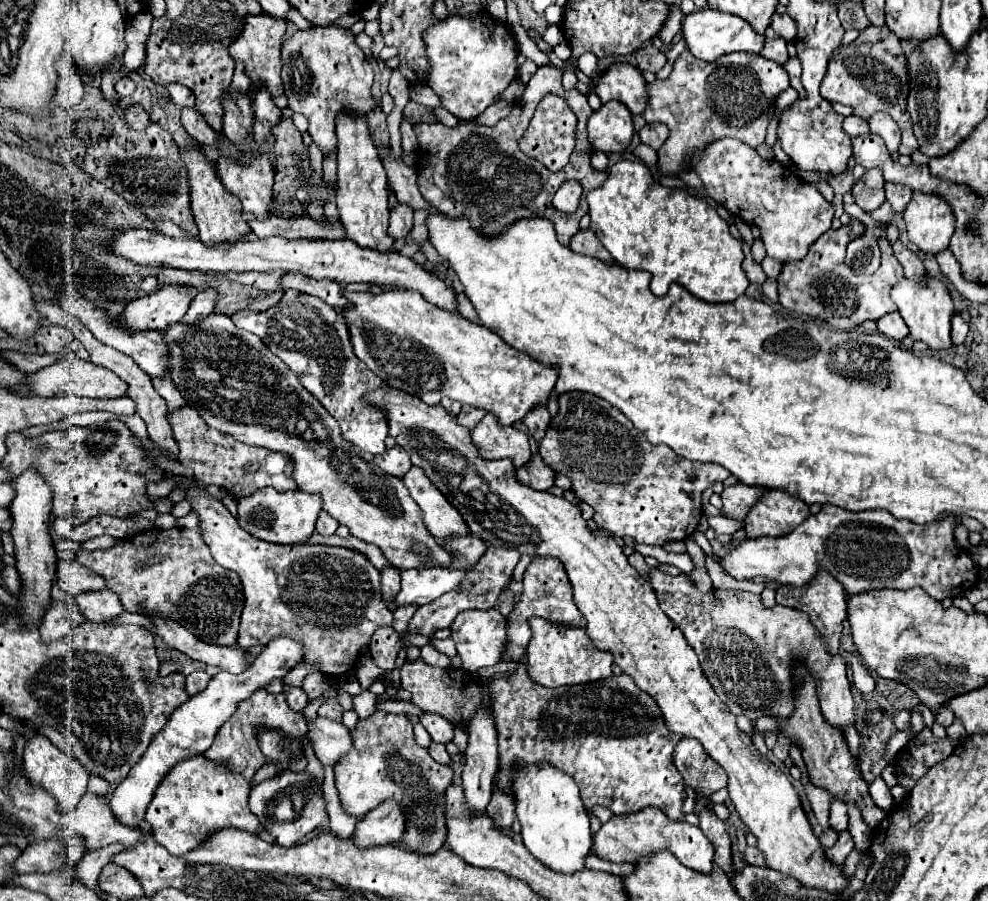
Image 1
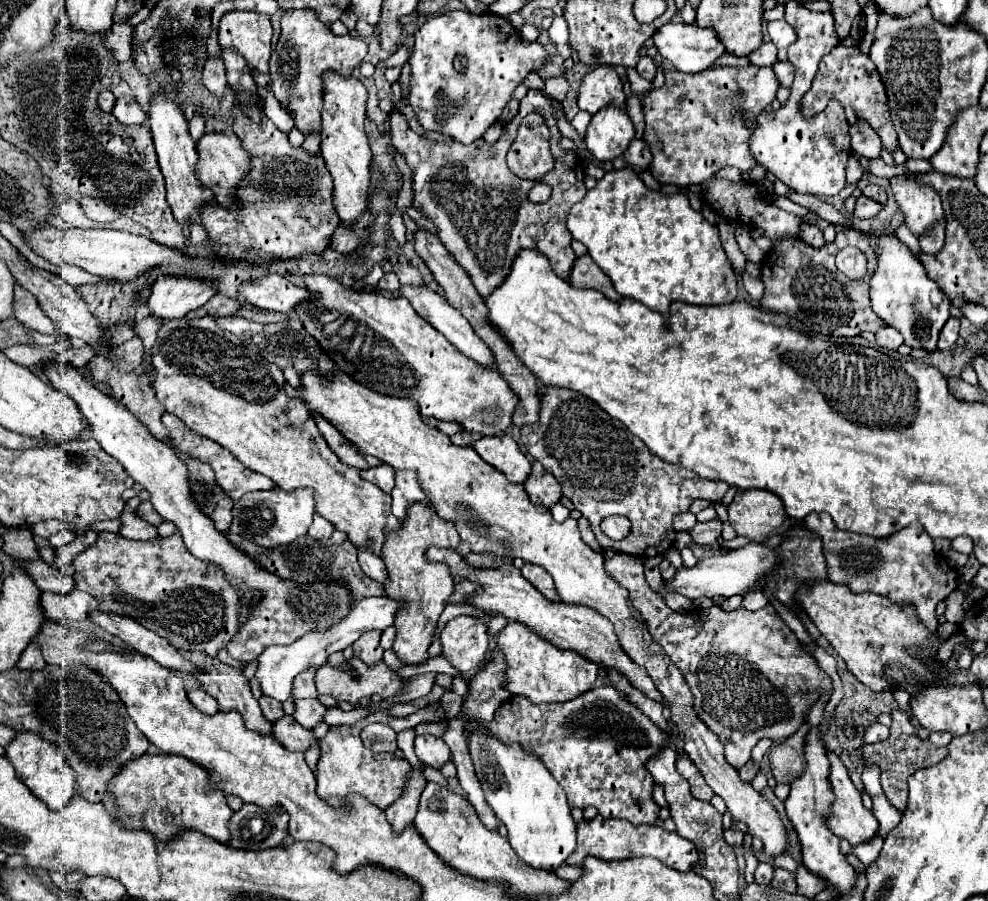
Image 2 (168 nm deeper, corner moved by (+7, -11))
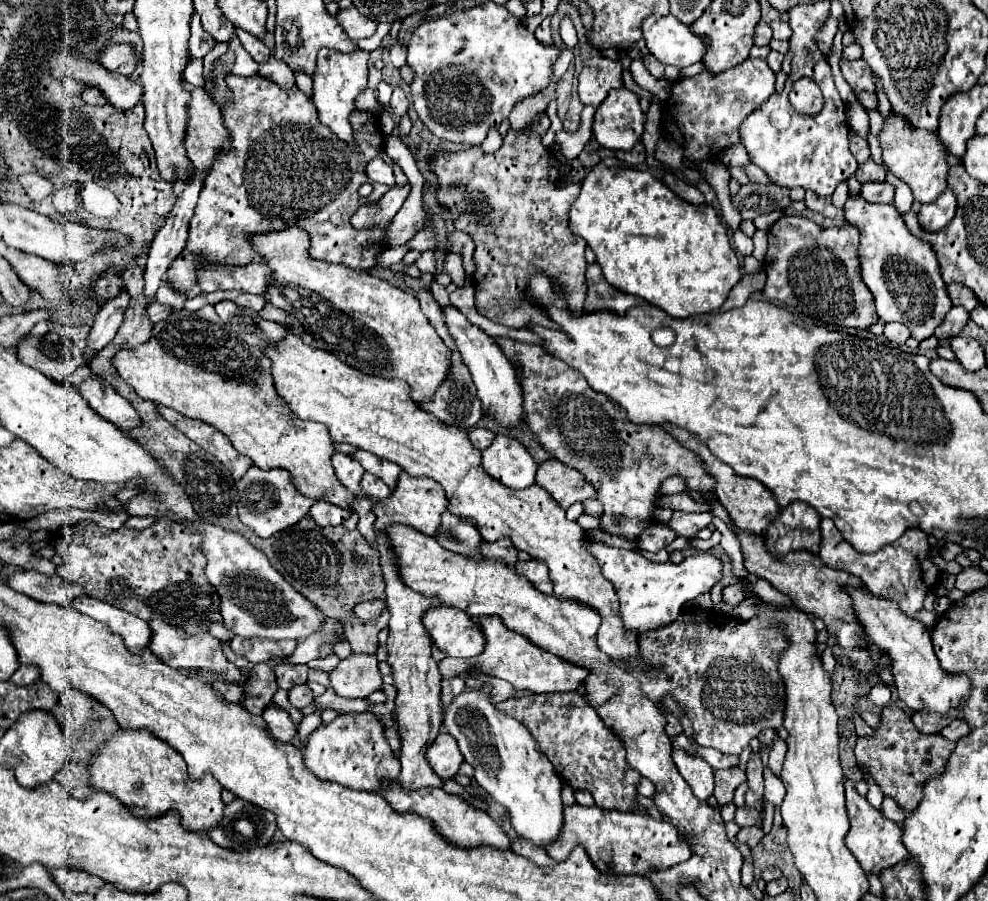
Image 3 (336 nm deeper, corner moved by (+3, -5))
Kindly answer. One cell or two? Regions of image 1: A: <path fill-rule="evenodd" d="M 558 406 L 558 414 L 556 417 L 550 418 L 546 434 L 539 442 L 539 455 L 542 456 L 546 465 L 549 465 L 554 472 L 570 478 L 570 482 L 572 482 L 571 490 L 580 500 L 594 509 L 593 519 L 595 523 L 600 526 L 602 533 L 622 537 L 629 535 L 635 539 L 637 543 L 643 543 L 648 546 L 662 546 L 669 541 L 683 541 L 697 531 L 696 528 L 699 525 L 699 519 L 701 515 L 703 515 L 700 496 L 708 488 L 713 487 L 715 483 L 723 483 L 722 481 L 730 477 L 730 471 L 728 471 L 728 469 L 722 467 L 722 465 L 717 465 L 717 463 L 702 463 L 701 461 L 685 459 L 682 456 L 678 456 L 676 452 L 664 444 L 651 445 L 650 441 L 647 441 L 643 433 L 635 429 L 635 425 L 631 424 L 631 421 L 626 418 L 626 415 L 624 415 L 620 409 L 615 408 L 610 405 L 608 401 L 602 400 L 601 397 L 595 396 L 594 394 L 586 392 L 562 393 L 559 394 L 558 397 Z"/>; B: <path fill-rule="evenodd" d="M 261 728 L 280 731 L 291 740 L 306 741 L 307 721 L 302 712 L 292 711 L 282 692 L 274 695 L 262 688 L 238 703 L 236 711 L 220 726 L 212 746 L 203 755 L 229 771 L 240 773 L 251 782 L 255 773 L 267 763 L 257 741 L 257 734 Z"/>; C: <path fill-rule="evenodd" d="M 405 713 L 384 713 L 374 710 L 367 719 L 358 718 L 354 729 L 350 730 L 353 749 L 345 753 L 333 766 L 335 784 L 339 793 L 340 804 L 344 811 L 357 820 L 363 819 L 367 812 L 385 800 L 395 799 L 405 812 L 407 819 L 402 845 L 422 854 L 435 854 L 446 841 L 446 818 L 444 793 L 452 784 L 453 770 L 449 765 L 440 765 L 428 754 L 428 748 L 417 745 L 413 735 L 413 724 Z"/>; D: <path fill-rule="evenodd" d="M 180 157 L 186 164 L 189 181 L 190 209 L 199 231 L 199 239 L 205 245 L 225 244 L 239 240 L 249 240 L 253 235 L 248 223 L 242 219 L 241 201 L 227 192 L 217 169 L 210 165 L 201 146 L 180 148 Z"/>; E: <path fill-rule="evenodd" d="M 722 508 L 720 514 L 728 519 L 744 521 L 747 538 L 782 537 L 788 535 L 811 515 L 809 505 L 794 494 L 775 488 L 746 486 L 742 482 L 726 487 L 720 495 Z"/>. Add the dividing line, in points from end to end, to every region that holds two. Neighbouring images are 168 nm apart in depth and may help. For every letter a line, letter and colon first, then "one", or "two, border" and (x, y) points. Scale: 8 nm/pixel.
A: one
B: one
C: one
D: one
E: two, border (765, 489), (747, 511), (744, 519)

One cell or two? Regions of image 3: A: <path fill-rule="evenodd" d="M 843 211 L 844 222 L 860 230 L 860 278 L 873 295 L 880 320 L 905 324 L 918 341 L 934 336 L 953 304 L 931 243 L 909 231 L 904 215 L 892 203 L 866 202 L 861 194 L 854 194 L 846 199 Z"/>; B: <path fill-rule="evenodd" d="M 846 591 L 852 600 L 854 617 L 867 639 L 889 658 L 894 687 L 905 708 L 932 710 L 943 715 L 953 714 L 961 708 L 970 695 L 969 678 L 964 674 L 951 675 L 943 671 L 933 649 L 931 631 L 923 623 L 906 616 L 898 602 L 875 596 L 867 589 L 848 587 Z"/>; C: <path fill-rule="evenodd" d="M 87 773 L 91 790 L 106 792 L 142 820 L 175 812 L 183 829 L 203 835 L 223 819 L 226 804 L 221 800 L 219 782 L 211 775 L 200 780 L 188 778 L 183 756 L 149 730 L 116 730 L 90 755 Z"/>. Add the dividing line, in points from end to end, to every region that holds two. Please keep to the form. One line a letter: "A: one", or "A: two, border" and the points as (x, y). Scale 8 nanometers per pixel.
A: one
B: one
C: one

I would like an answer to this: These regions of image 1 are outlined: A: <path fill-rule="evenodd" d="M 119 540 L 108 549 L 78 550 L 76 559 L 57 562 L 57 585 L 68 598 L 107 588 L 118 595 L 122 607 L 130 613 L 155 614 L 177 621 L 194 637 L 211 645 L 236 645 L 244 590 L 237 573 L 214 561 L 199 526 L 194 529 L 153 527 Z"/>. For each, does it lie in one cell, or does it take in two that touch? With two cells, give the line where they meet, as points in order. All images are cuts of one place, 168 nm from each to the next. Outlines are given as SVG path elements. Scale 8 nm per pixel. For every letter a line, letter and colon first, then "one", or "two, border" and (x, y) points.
A: two, border (76, 558), (80, 563), (100, 576), (106, 587)

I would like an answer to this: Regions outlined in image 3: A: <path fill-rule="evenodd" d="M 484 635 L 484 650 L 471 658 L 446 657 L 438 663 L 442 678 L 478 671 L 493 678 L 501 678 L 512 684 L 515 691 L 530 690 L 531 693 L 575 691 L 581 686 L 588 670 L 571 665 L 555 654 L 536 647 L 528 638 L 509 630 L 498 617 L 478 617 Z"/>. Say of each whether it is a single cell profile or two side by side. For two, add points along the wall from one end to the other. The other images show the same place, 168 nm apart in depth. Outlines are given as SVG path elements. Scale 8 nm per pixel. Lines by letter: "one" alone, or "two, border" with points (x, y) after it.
A: one

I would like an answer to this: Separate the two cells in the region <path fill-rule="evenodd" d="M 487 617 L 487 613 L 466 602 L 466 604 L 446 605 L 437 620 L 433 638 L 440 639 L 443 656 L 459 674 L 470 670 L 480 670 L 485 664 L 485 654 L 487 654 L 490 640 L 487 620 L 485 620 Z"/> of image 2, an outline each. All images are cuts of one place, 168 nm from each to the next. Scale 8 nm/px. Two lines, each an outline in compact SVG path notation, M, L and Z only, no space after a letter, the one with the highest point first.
M467 602L466 604L448 604L443 608L443 612L441 613L439 620L437 620L438 624L435 629L435 633L433 633L434 640L439 640L446 623L449 620L458 618L458 616L471 616L473 618L475 617L484 620L488 617L488 614L472 605L469 605Z
M458 616L449 620L440 635L442 654L458 673L480 670L489 648L487 620Z

